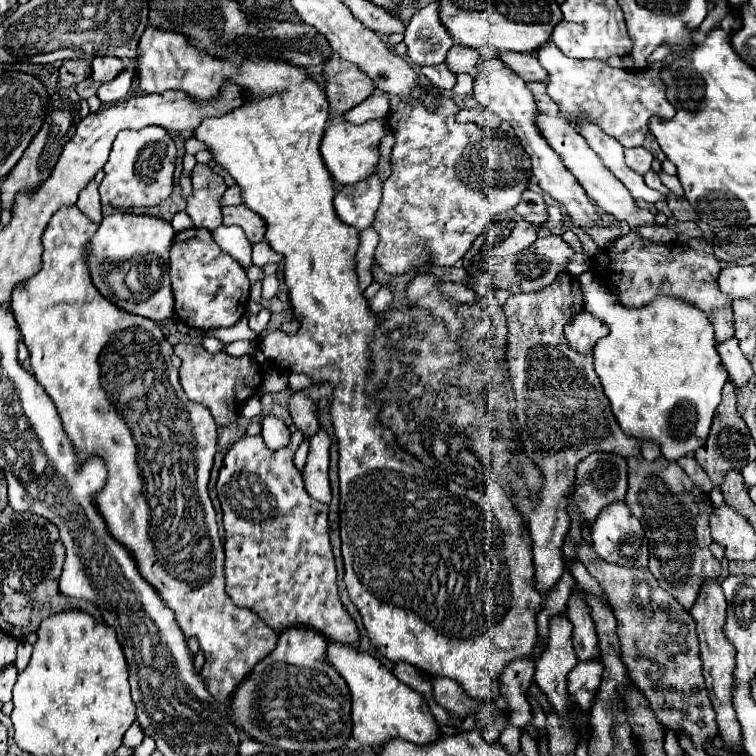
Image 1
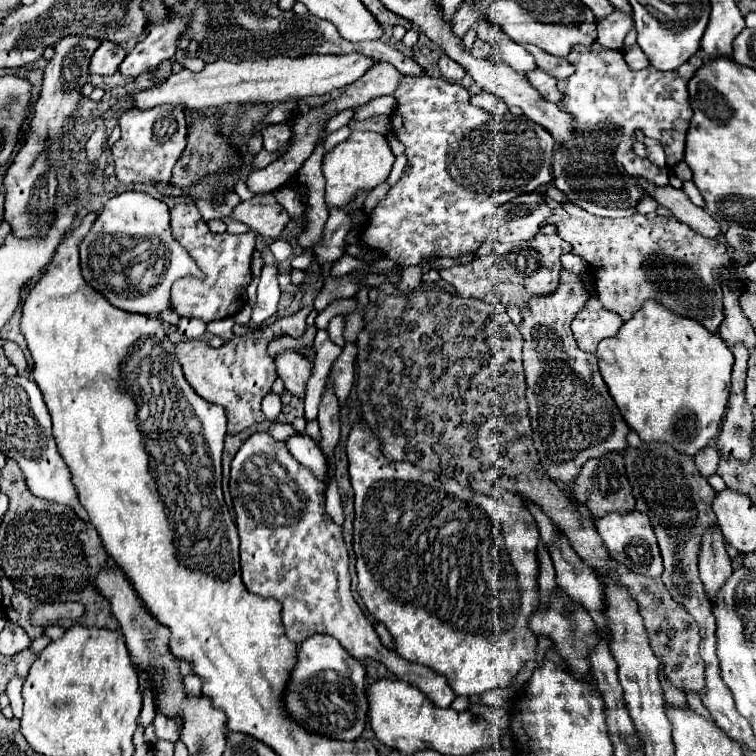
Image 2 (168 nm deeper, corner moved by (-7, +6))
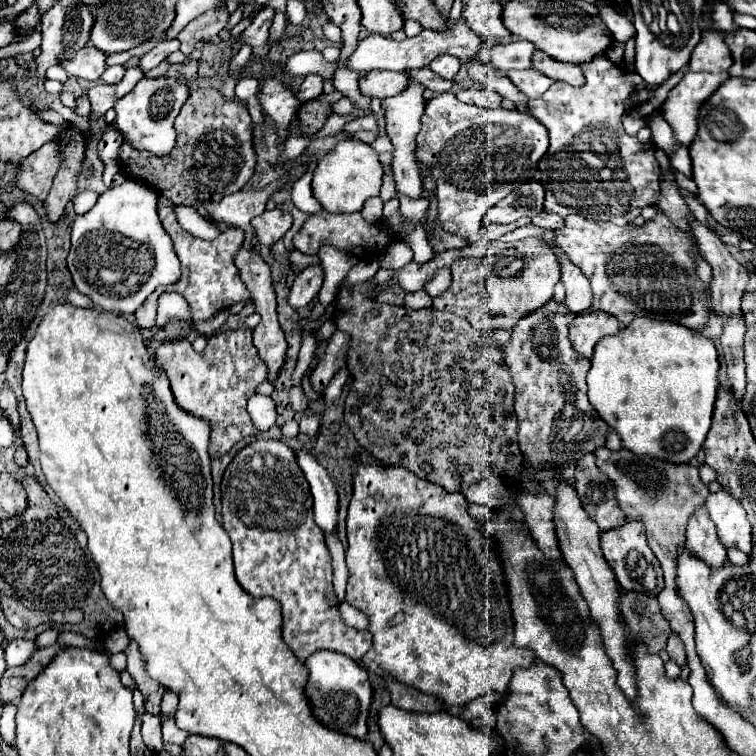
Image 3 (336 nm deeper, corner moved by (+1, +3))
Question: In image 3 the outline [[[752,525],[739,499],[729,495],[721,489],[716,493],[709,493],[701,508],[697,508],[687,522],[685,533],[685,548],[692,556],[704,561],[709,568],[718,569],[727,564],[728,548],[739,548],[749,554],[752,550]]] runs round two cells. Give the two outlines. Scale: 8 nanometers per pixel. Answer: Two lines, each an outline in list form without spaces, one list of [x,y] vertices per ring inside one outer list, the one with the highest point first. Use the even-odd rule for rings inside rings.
[[[721,489],[716,493],[709,493],[703,506],[716,525],[722,546],[726,549],[739,548],[749,554],[752,550],[752,525],[739,499]]]
[[[706,507],[697,508],[687,522],[685,548],[692,556],[704,561],[709,568],[718,569],[727,564],[727,549],[717,536],[716,525],[709,518]]]

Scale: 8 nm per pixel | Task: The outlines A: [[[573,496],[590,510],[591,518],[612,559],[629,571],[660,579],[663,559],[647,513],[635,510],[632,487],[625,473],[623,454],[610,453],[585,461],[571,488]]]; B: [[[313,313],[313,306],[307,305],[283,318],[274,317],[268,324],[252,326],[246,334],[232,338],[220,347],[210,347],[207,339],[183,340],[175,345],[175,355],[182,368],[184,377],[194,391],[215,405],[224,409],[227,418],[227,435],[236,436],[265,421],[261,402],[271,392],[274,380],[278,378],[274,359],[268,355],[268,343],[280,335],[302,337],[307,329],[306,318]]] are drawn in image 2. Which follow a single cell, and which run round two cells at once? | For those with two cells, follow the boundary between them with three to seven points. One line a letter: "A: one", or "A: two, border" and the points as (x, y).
A: two, border (635, 510), (625, 514), (612, 511), (608, 515), (595, 520)
B: one

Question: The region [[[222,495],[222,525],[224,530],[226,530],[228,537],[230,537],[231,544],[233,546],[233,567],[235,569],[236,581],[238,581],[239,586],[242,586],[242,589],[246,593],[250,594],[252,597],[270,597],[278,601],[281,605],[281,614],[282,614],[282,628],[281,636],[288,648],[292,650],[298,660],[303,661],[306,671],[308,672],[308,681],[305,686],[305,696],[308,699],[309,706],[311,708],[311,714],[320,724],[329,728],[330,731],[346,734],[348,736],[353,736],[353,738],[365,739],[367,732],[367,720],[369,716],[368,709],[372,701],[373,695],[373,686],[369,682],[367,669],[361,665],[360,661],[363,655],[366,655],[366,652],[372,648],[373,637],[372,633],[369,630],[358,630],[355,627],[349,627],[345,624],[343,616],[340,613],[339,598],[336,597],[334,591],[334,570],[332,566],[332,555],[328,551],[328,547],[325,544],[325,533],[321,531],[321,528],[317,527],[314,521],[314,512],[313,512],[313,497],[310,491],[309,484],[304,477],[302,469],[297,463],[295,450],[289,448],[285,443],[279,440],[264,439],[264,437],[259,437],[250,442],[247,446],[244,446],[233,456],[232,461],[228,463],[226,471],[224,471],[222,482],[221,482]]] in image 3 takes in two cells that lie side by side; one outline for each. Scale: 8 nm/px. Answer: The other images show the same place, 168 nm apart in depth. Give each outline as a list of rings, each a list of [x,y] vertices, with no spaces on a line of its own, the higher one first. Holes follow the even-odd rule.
[[[257,436],[254,441],[250,442],[247,446],[244,446],[238,454],[233,456],[232,461],[228,463],[226,471],[224,471],[221,484],[221,490],[223,492],[223,494],[221,494],[221,524],[223,525],[224,530],[226,530],[228,537],[230,537],[233,546],[233,567],[235,569],[236,581],[238,581],[239,586],[242,586],[242,589],[252,597],[270,597],[278,601],[281,605],[283,619],[281,636],[286,646],[292,650],[298,660],[304,661],[306,657],[311,656],[314,652],[317,652],[320,649],[326,649],[338,652],[339,654],[344,654],[345,656],[352,658],[355,662],[360,662],[363,655],[366,655],[366,652],[372,648],[372,633],[367,629],[361,631],[355,627],[349,627],[345,624],[343,616],[340,613],[339,605],[341,602],[339,602],[339,598],[336,597],[333,584],[334,570],[332,566],[332,555],[325,544],[326,534],[321,531],[321,528],[317,527],[314,521],[313,497],[306,477],[304,477],[302,469],[300,469],[300,466],[297,463],[295,450],[289,448],[285,443],[282,443],[282,441],[264,439],[264,437]]]
[[[320,649],[306,657],[303,665],[308,672],[304,692],[312,716],[330,731],[365,739],[368,709],[373,699],[373,686],[368,680],[367,669],[344,654],[326,649]]]

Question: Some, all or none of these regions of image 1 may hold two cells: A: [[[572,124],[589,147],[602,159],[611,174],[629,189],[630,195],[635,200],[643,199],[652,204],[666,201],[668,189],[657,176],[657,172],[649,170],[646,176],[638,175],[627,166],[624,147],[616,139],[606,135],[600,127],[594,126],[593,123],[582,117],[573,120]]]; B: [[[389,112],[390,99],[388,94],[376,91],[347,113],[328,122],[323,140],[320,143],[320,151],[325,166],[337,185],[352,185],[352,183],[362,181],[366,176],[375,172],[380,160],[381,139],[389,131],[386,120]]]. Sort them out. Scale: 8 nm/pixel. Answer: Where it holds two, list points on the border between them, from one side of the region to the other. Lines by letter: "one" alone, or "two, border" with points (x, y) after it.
A: two, border (644, 176), (643, 180), (651, 188), (665, 194)
B: two, border (341, 116), (356, 123), (372, 118), (385, 118)

